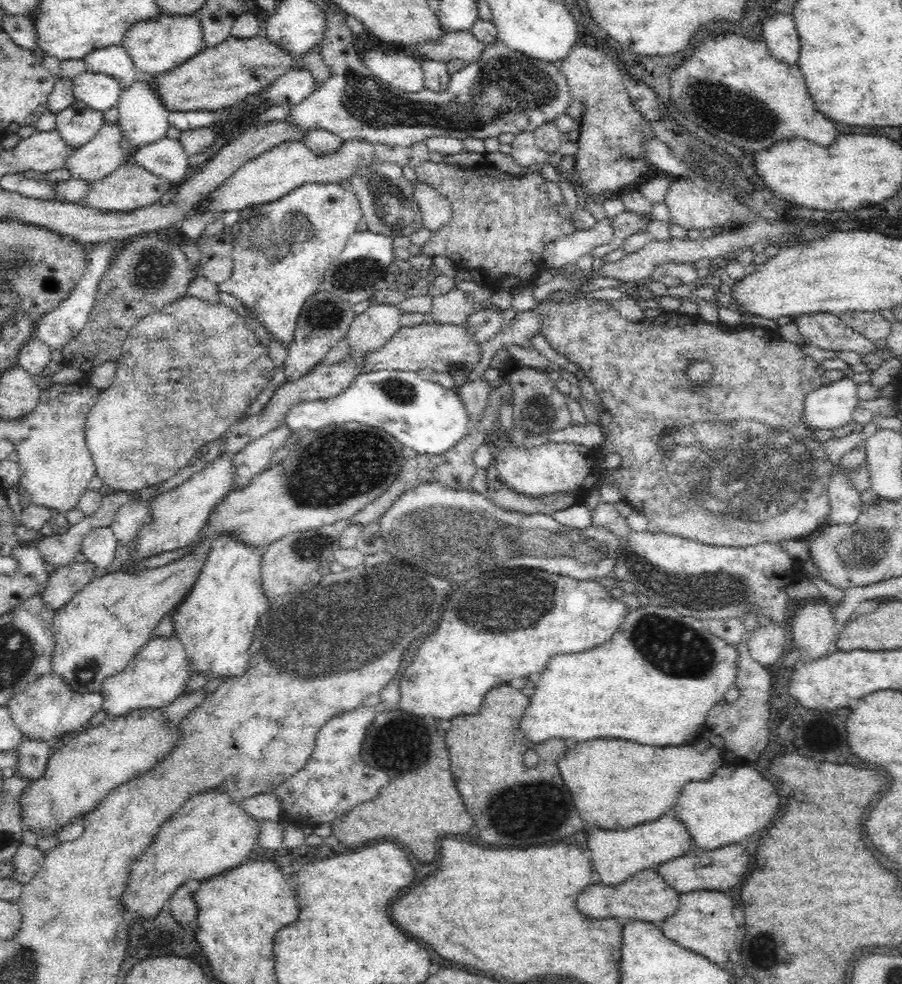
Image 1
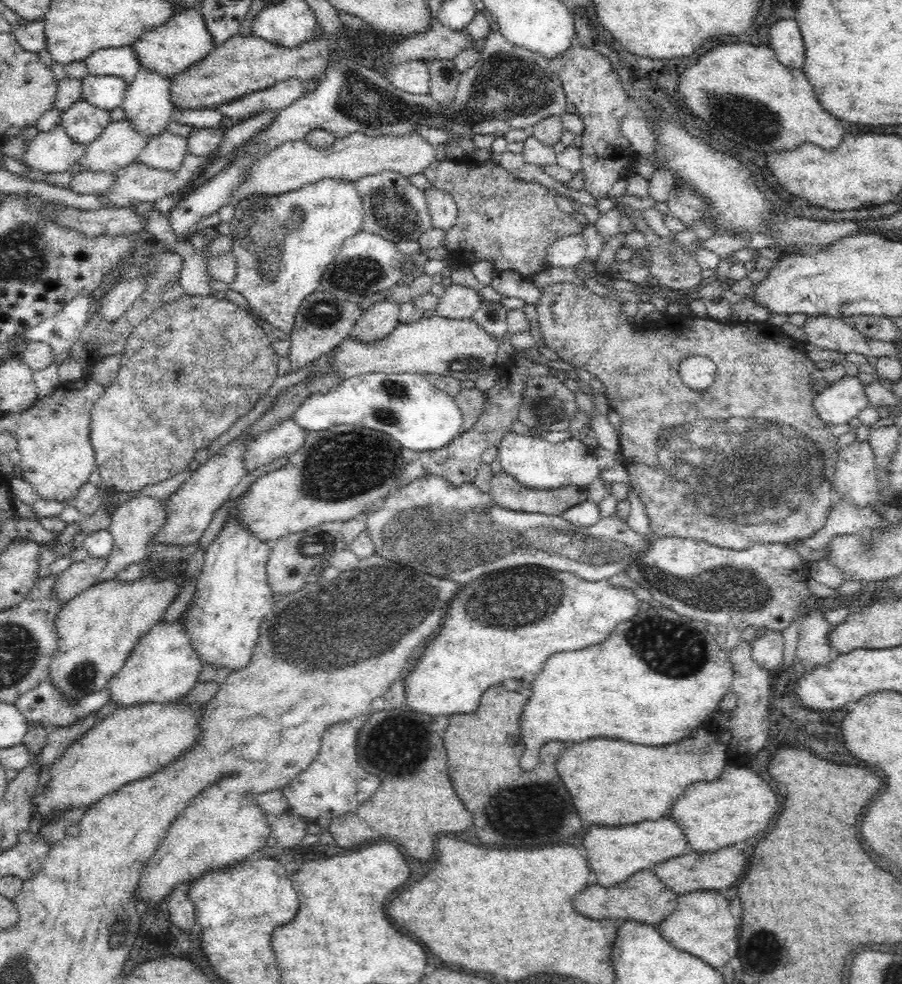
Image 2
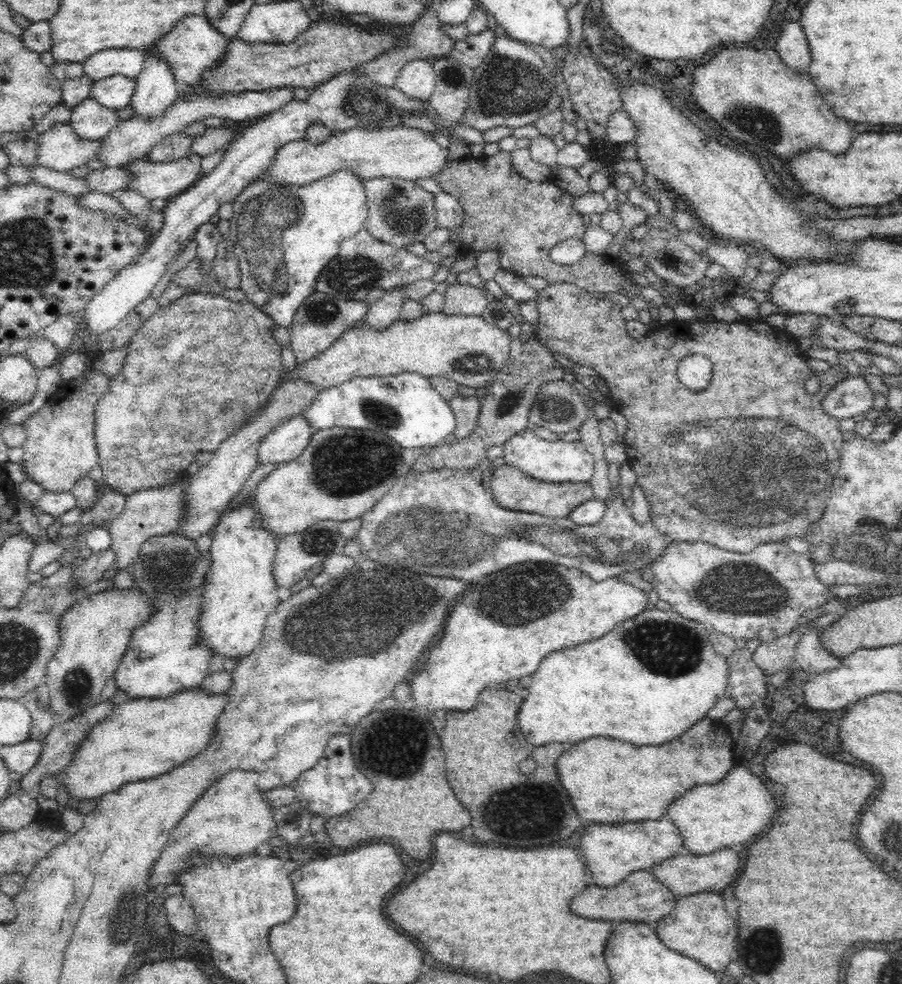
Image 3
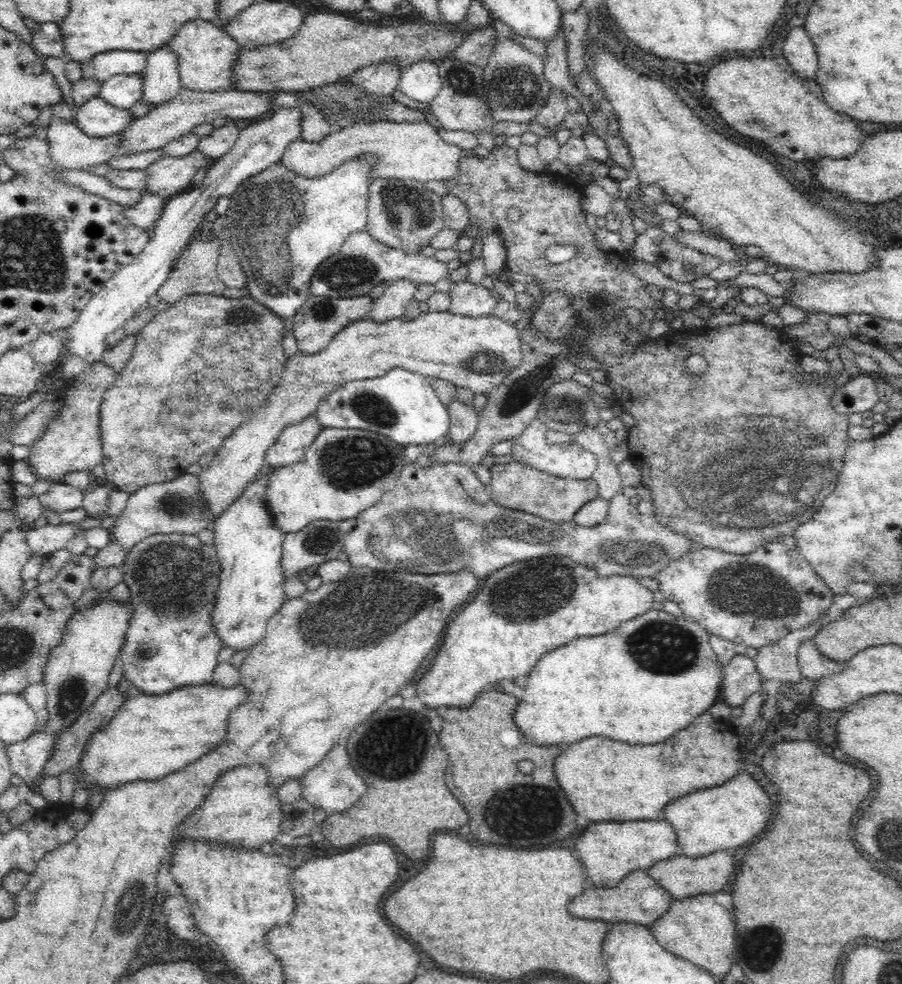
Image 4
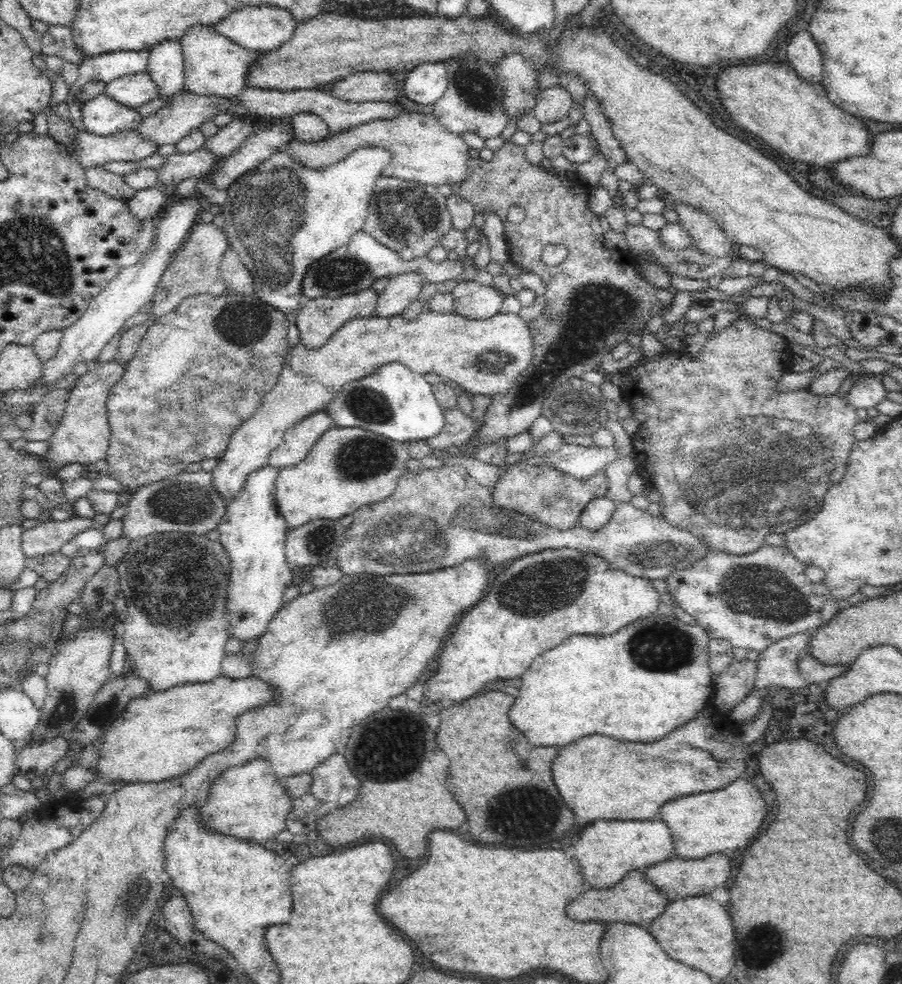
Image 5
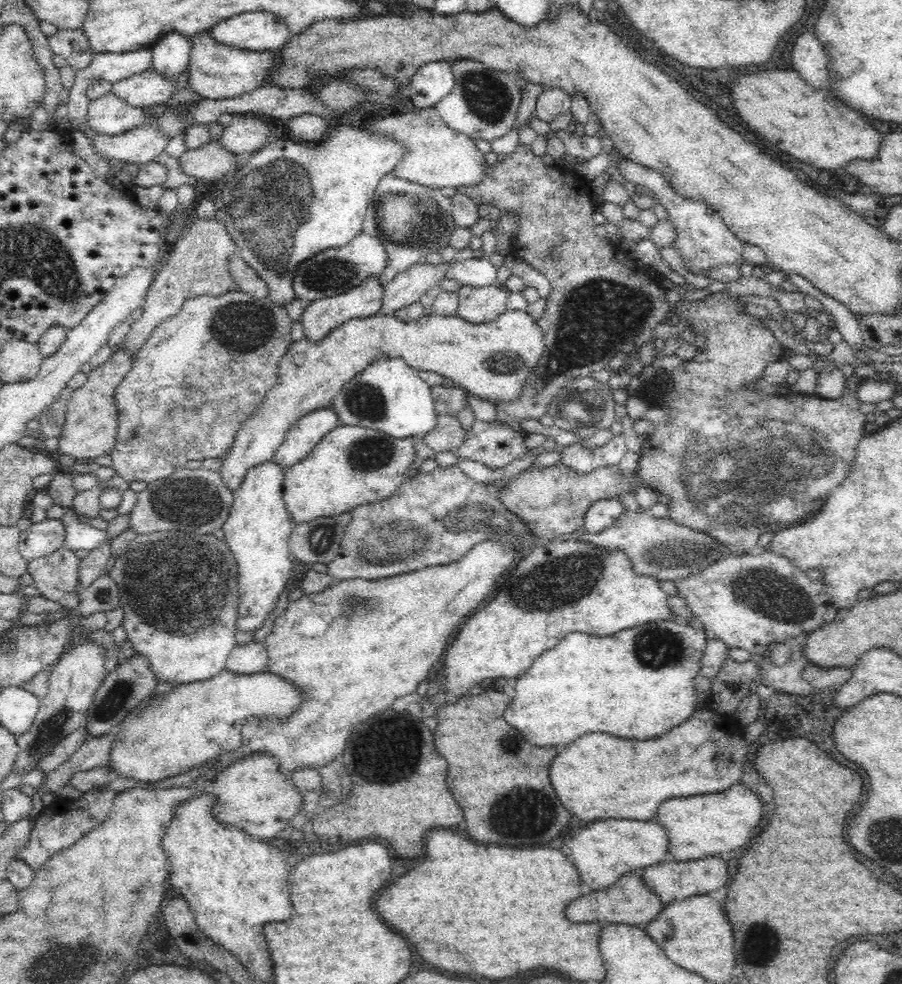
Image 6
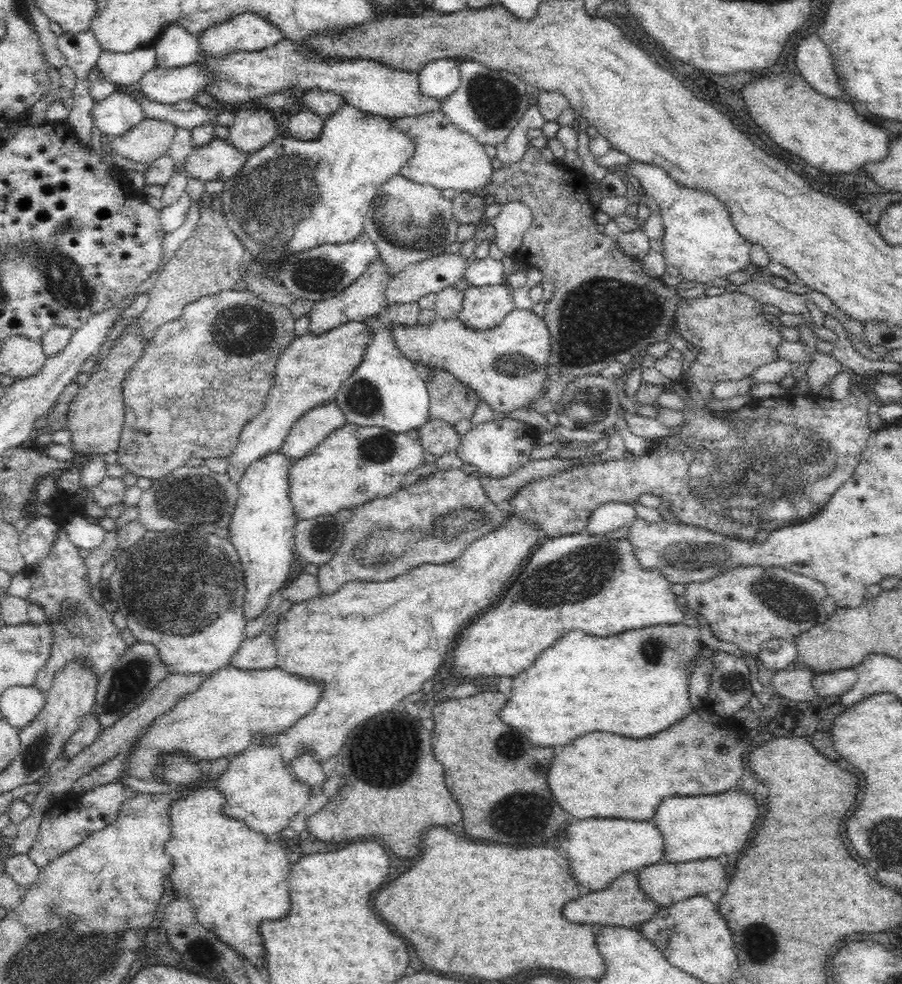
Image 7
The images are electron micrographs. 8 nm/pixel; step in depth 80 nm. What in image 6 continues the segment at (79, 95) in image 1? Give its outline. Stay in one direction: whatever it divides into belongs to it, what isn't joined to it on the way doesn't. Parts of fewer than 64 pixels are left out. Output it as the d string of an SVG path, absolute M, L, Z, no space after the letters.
M150 69L139 75L119 80L111 86L111 92L122 98L124 103L143 110L148 106L167 103L171 97L189 86L187 70L178 74L176 78L168 78Z

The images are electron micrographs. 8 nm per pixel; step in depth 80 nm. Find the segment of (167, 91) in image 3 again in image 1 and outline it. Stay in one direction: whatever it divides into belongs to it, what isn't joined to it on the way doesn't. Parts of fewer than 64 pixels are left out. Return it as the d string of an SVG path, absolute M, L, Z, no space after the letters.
M138 75L136 80L128 88L123 89L117 105L118 125L124 131L124 145L130 147L131 152L135 152L146 144L161 140L166 136L170 127L168 115L170 111L162 102L162 98L158 95L158 90L153 83L153 77Z

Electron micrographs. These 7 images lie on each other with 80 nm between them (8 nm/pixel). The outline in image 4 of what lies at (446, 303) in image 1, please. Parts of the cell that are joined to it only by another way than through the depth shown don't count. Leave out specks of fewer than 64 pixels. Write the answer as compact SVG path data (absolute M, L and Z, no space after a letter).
M464 280L452 284L449 290L449 311L460 316L479 317L492 314L500 298L481 282Z

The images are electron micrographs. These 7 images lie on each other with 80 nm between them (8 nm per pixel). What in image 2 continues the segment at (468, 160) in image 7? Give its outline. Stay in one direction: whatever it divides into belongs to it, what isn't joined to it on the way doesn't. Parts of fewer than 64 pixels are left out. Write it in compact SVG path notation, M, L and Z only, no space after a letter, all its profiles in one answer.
M354 132L345 138L336 137L332 146L316 149L302 140L292 140L272 149L262 160L258 160L248 178L232 193L230 202L235 204L240 198L252 194L278 196L302 188L305 184L317 182L324 178L342 179L354 183L360 178L374 176L380 172L394 172L404 177L422 175L430 164L438 162L436 147L422 139L418 132L400 137L381 135L377 138L364 133Z

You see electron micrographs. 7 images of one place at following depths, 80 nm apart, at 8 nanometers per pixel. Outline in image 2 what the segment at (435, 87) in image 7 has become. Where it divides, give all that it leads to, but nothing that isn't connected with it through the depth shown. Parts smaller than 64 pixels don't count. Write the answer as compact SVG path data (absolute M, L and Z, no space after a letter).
M409 60L387 70L387 80L409 94L430 95L430 71L426 61Z

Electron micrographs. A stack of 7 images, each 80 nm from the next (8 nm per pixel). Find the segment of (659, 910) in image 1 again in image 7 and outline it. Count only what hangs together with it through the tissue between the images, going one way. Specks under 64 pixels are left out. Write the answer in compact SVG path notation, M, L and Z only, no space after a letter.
M622 873L616 880L608 884L608 888L600 892L590 892L580 896L564 906L564 918L576 924L612 924L612 926L626 926L632 928L650 920L650 916L658 910L658 906L638 888L638 880L634 874Z

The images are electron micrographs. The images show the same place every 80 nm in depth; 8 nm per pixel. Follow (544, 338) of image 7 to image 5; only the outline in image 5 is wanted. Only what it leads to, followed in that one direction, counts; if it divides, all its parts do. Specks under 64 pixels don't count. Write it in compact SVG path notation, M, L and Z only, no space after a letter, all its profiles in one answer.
M422 311L418 318L412 320L406 320L401 315L396 316L388 316L386 318L382 318L381 316L376 316L375 314L371 317L364 318L353 318L345 322L328 340L326 340L326 344L323 344L320 348L308 348L305 344L301 342L290 347L288 355L282 362L282 370L277 384L274 384L272 388L270 388L270 392L266 392L260 406L257 408L257 411L248 419L245 420L234 432L231 436L230 442L228 443L226 452L219 456L216 468L211 472L213 476L213 485L214 488L217 488L217 491L225 498L225 500L231 500L242 490L242 486L246 482L248 475L250 472L254 472L254 470L258 470L258 468L262 468L264 466L269 465L269 456L270 453L280 446L280 443L283 441L284 433L290 428L293 427L299 420L302 418L306 418L309 414L312 414L316 411L325 410L326 405L334 398L335 394L339 392L339 390L354 380L362 379L364 376L369 376L371 373L376 371L376 368L380 368L380 366L384 364L388 364L390 362L398 361L402 364L405 364L411 372L419 373L420 375L424 373L432 373L438 376L442 376L444 378L448 378L452 382L462 386L462 388L466 388L466 393L474 394L482 394L482 396L490 396L494 395L505 395L509 390L512 384L514 384L514 380L517 380L522 373L529 367L531 360L533 359L534 347L533 340L535 336L533 336L533 332L529 329L530 322L526 322L522 320L522 317L518 314L514 314L512 312L508 313L498 313L497 315L491 316L489 319L482 320L472 320L468 319L465 316L460 316L456 313L439 313L436 311Z

